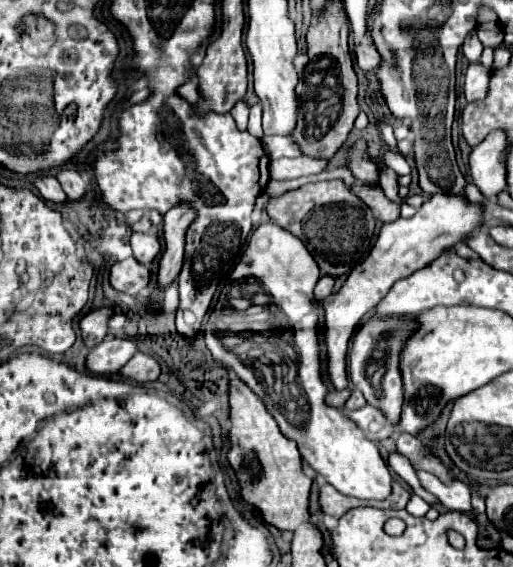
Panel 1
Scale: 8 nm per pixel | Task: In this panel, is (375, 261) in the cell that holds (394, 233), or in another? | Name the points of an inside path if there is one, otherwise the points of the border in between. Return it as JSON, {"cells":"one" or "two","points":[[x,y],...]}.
{"cells":"one","points":[[396,250]]}

